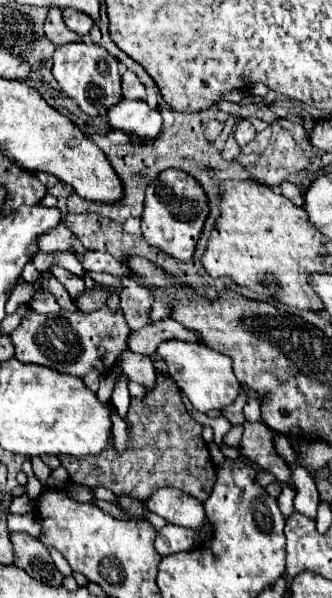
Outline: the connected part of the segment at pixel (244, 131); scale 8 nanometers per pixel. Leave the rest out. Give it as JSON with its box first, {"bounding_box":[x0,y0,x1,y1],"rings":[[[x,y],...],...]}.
{"bounding_box":[235,119,255,145],"rings":[[[241,119],[235,127],[235,139],[239,145],[247,145],[251,139],[255,137],[255,127],[247,121],[247,119]]]}

